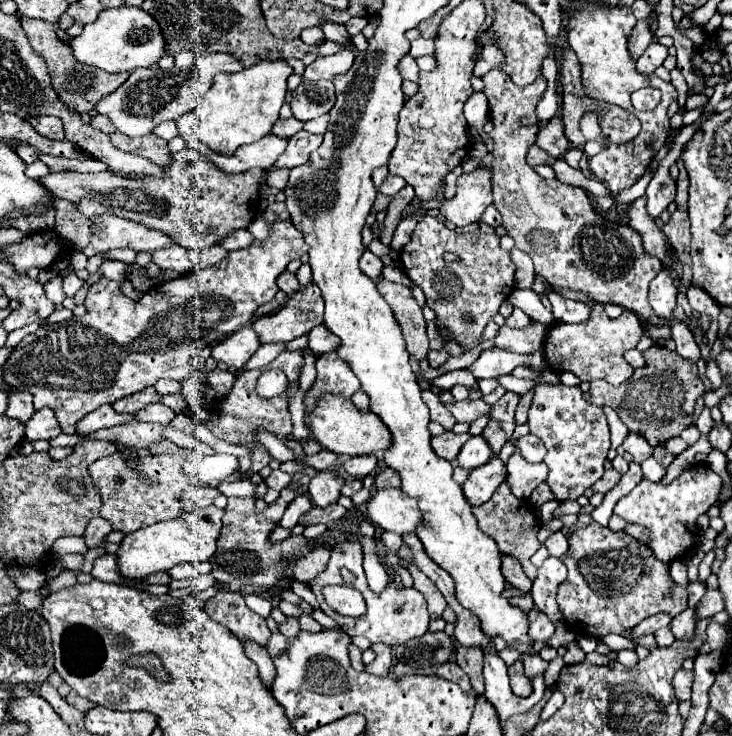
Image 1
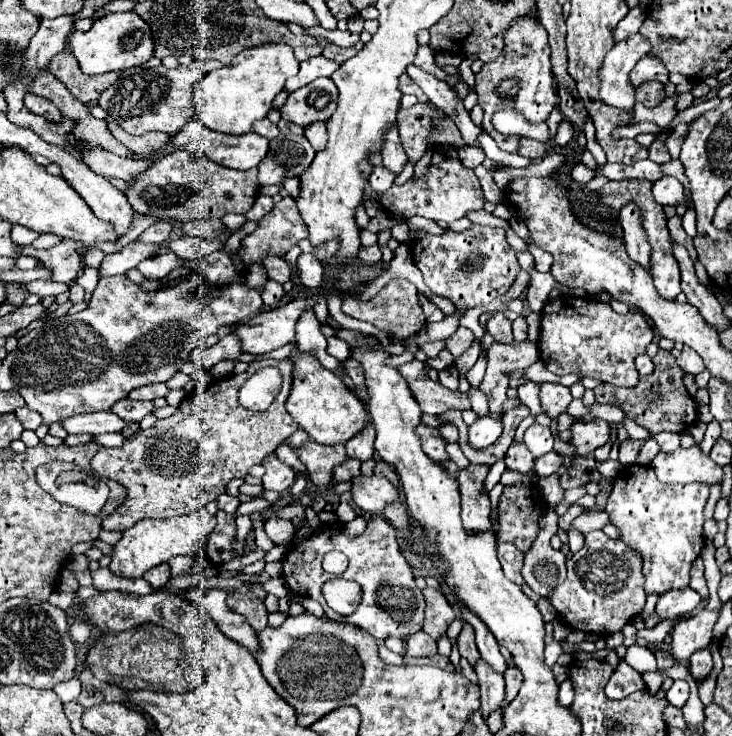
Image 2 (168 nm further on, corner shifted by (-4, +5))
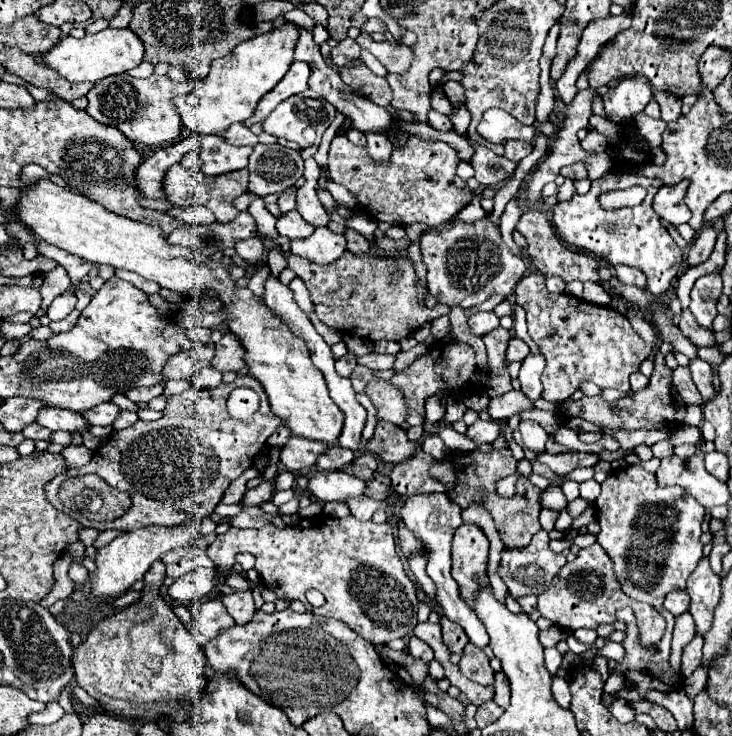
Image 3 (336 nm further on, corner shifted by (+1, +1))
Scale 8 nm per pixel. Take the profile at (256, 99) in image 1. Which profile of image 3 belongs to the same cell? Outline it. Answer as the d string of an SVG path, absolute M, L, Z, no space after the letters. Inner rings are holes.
M287 22L283 28L275 28L273 32L255 36L253 40L245 40L243 44L235 46L229 56L217 58L201 86L183 96L175 96L181 122L195 134L221 134L233 122L245 122L255 112L257 102L287 74L289 66L293 64L297 36L297 26Z

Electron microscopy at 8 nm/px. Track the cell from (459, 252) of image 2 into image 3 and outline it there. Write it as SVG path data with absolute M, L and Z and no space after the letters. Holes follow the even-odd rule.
M489 218L473 224L455 224L451 230L421 236L421 256L427 266L429 292L447 306L471 308L495 294L509 296L523 278L527 264L509 252L499 228Z

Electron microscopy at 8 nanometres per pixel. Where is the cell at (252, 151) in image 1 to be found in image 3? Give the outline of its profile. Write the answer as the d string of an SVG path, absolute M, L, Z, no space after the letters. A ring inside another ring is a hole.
M199 134L197 138L201 140L203 172L207 172L209 176L247 168L249 154L253 152L251 146L233 146L223 136L217 134Z

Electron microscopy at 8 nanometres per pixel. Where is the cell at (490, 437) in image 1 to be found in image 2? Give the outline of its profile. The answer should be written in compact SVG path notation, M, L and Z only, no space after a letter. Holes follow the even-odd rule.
M492 342L488 348L488 366L480 390L486 394L490 404L490 416L500 418L502 404L506 400L508 390L508 374L518 368L528 368L538 360L538 344L536 342L512 342L500 344Z

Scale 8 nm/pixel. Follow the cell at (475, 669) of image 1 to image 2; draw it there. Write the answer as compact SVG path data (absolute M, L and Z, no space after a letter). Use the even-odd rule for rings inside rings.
M470 624L462 626L462 632L458 636L458 650L460 650L460 656L464 656L470 664L474 664L474 660L480 658L478 648L474 644L474 630L470 628Z

